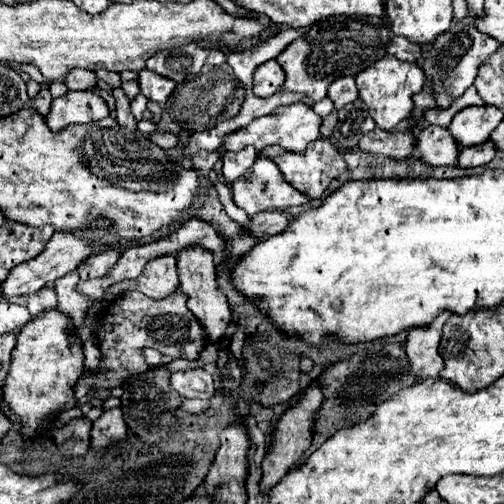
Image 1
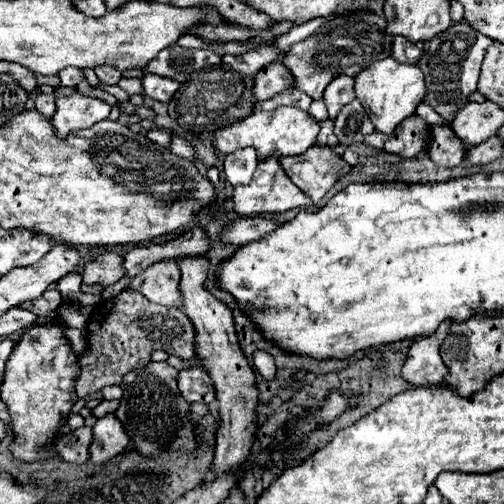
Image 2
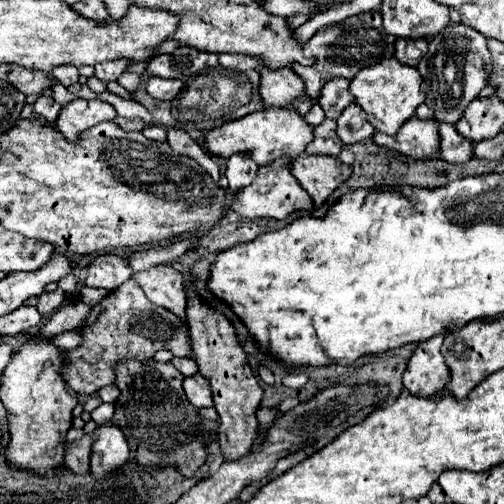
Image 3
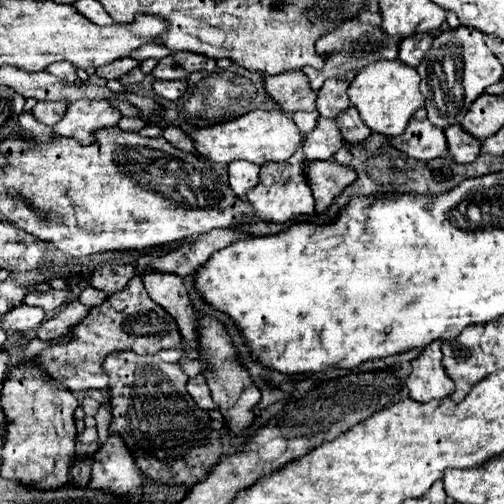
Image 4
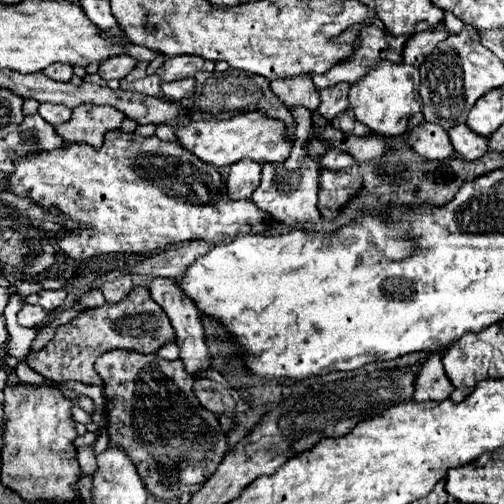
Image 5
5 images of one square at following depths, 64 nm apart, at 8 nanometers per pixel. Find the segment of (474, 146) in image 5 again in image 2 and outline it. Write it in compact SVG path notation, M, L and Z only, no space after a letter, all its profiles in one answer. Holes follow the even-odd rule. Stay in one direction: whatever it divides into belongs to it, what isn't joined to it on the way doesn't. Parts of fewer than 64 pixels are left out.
M442 124L432 126L430 130L432 130L432 144L428 148L428 156L432 156L436 164L448 164L448 166L460 164L466 156L466 148L464 142L456 138L452 128L448 124Z

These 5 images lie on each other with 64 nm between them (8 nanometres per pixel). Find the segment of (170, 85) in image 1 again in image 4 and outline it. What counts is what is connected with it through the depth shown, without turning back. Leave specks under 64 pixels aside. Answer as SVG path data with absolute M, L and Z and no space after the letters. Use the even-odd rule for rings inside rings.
M156 80L154 82L154 94L176 102L184 92L188 90L188 84L184 80L172 80L172 82L164 82L164 80Z

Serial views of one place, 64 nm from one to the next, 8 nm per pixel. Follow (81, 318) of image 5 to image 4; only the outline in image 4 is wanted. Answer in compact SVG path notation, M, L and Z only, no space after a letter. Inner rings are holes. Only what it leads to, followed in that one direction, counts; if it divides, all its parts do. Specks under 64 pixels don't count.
M134 276L124 292L116 296L108 296L104 304L90 308L86 318L82 318L66 336L70 336L68 344L62 346L48 346L42 354L32 360L36 368L54 368L54 378L62 380L72 392L86 392L92 388L106 388L108 376L102 372L102 360L110 352L116 350L132 350L136 354L156 354L164 348L178 348L182 350L180 332L176 322L164 308L150 300L142 278Z

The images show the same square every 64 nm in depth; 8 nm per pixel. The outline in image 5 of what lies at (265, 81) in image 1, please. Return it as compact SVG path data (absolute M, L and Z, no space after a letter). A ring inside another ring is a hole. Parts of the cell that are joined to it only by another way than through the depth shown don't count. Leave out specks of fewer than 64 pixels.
M294 76L292 80L274 80L270 82L276 96L290 106L304 106L310 112L318 110L320 90L314 86L310 76Z

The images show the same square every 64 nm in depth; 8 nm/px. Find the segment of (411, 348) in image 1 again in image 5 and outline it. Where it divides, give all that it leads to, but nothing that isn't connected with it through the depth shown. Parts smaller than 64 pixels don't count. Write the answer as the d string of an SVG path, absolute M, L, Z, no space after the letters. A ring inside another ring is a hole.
M428 354L428 358L422 362L422 366L416 372L416 392L412 396L414 402L426 402L426 400L434 400L434 402L442 402L446 398L450 398L450 394L454 392L454 386L450 384L442 362L440 362L440 354Z

